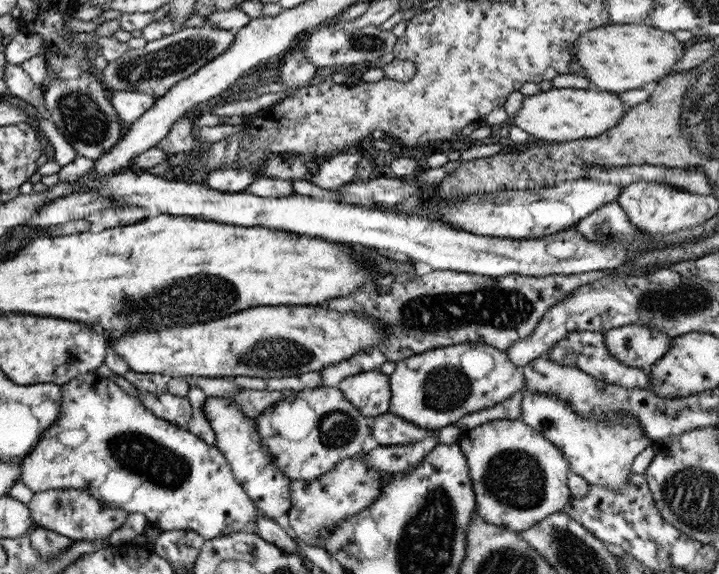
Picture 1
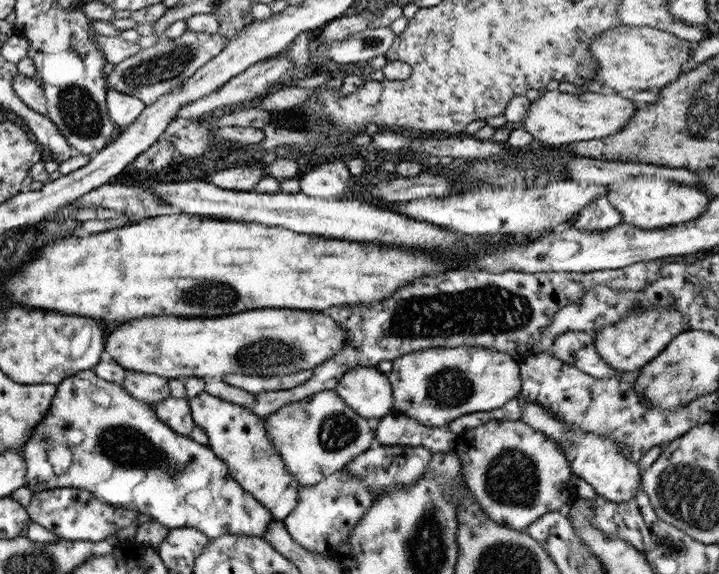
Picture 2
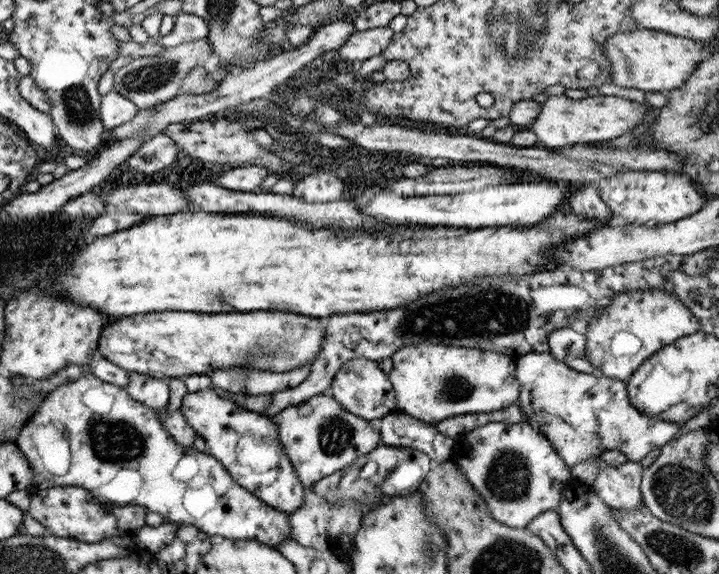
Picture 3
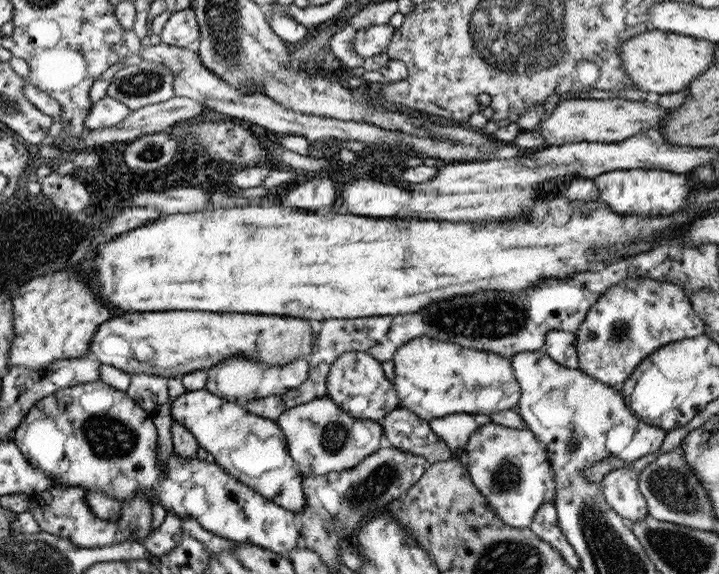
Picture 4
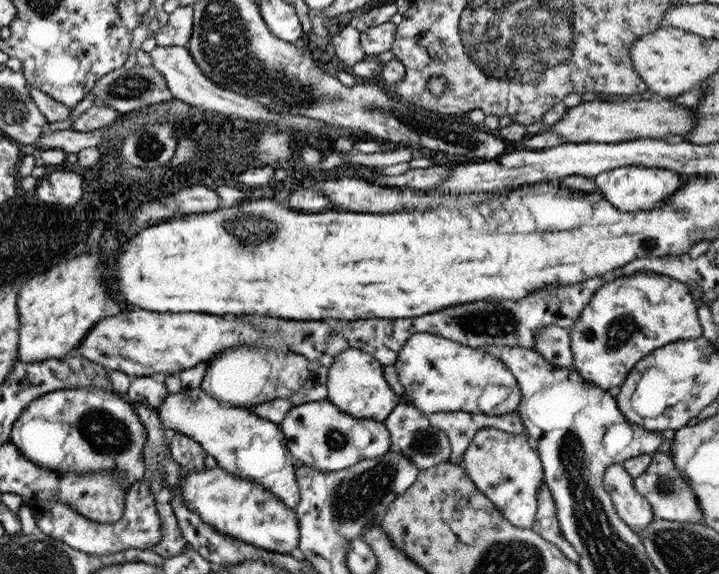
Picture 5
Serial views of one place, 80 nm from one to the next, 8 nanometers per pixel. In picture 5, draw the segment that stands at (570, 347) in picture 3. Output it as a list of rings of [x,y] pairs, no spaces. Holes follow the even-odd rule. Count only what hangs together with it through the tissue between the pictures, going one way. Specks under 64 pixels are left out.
[[[551,324],[539,329],[534,334],[533,350],[556,367],[572,366],[568,330],[560,326]]]

